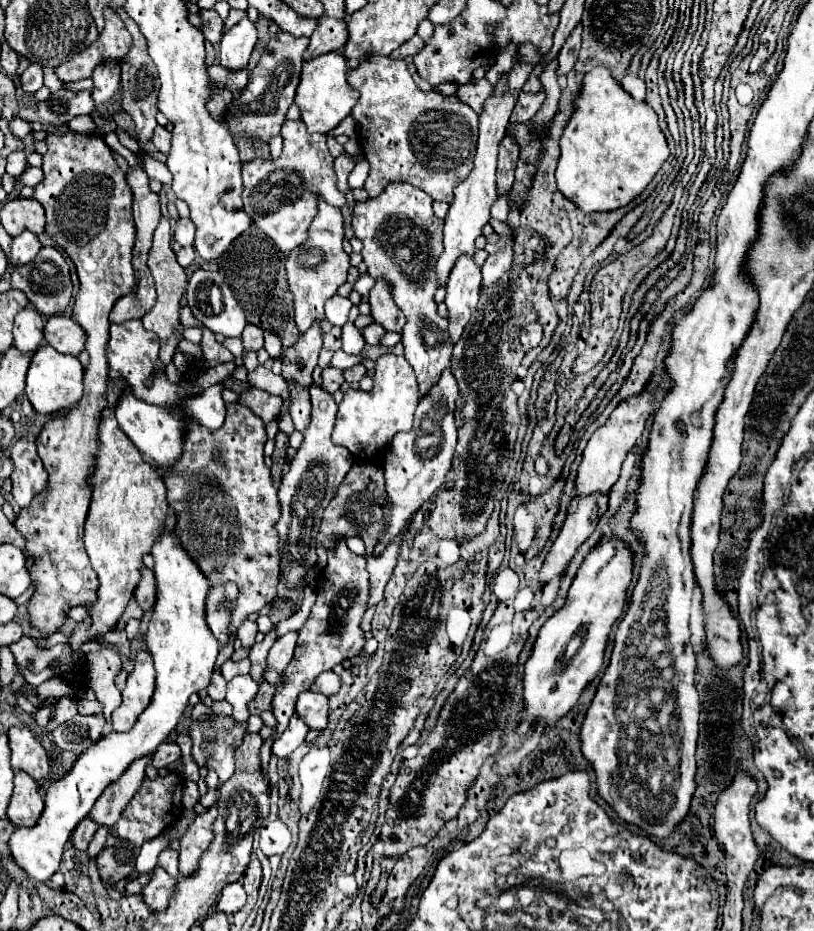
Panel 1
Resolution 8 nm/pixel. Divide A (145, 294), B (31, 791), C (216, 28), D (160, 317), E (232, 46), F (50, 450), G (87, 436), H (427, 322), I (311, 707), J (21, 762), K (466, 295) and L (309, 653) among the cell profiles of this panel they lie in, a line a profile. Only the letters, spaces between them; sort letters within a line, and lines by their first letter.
A
B
C
D
E
F G
H
I
J
K
L

